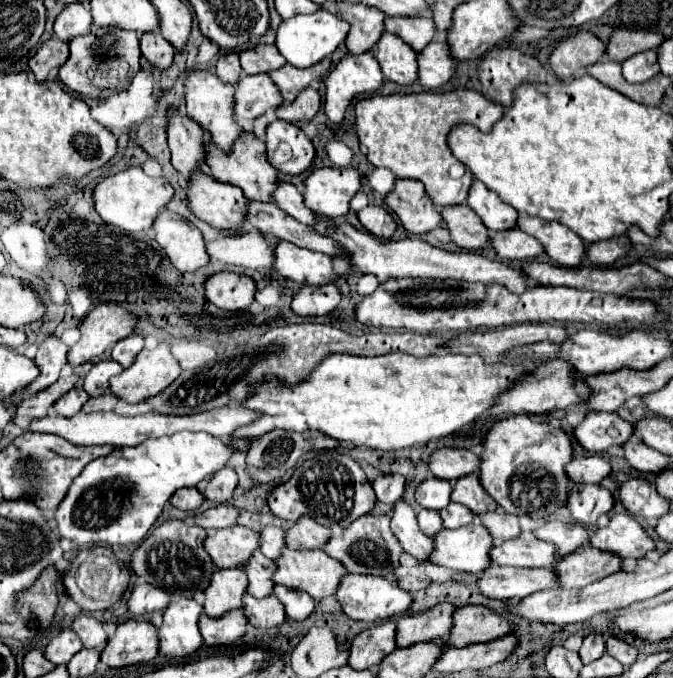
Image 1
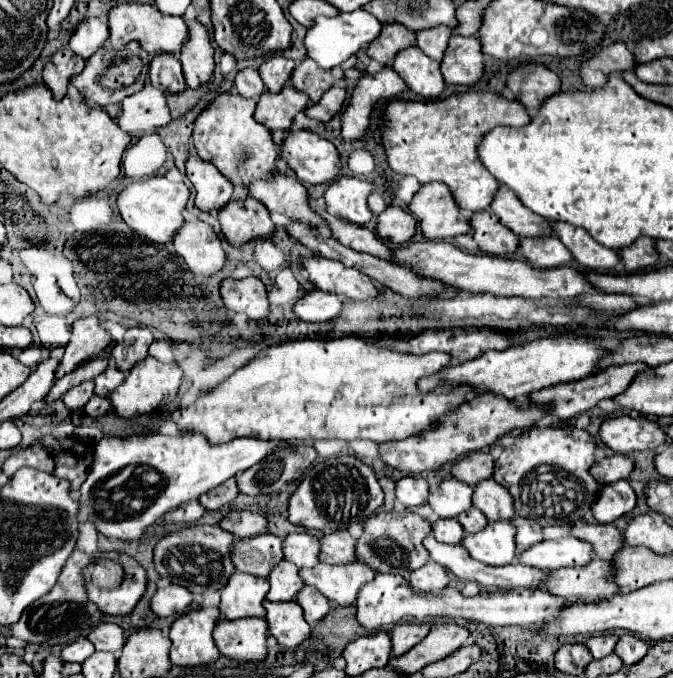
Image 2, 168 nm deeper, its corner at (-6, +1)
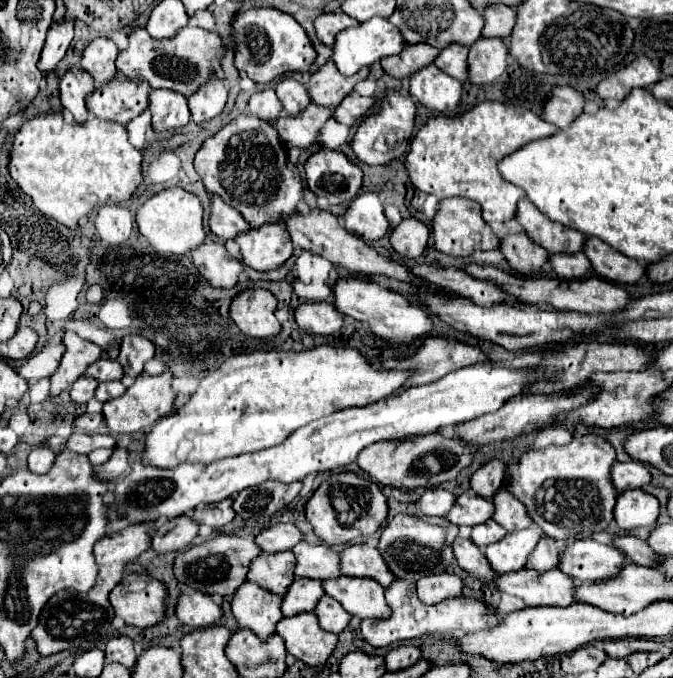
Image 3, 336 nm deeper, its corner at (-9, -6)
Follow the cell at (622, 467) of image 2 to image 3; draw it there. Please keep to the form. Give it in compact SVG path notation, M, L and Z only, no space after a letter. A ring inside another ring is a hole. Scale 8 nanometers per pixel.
M629 461L629 463L615 463L611 471L613 485L617 491L627 491L627 489L639 489L651 481L651 473L645 463L641 461Z

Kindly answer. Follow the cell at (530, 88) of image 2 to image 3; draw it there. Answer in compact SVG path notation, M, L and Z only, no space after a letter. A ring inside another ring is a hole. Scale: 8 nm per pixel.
M555 87L541 117L559 129L569 127L583 113L585 97L573 87Z

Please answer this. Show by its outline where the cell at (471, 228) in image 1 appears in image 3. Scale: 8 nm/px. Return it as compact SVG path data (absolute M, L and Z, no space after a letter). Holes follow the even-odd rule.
M525 233L503 237L499 249L507 257L509 265L521 275L533 275L541 271L549 263L549 257L551 257L549 251L533 243Z

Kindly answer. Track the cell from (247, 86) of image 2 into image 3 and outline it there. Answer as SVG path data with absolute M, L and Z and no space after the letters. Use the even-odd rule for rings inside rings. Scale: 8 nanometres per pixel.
M265 89L249 99L249 113L267 123L275 123L283 115L283 105L273 89Z

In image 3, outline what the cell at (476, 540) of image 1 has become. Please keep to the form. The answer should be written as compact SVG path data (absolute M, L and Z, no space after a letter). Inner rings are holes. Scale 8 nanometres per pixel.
M533 525L529 529L509 533L501 543L489 545L485 549L485 555L493 571L497 571L499 575L519 571L525 567L531 551L535 549L541 537L543 537L543 531L537 525Z

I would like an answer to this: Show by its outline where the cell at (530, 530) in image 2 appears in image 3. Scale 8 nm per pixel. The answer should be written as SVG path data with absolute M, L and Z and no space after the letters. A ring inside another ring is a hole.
M543 537L541 543L537 545L537 551L529 557L527 567L535 571L549 571L559 565L559 551L555 547L555 541L551 537Z

